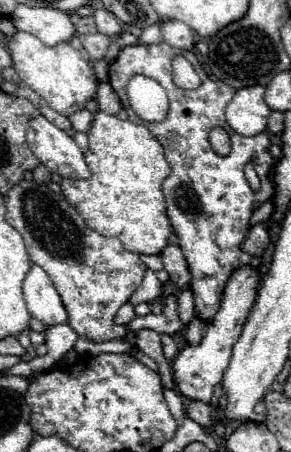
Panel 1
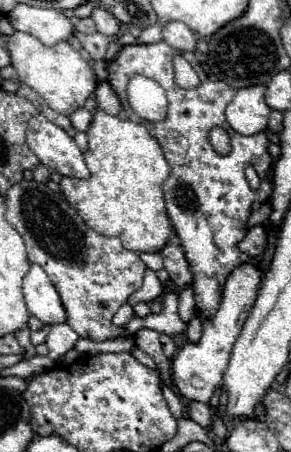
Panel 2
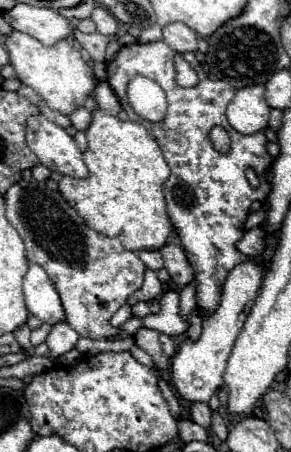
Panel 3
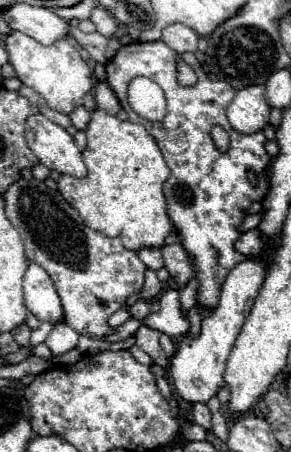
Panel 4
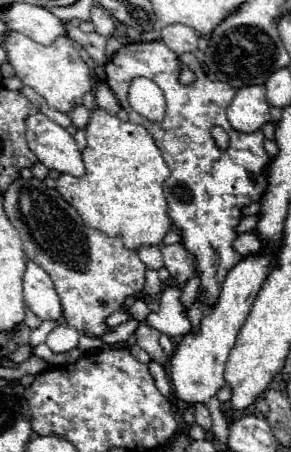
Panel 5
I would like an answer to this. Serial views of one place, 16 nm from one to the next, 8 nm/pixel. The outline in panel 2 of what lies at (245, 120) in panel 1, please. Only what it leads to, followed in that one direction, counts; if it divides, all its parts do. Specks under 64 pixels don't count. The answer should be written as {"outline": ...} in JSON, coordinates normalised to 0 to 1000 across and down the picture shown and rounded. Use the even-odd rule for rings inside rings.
{"outline":[[[845,190],[811,204],[777,239],[777,265],[832,301],[866,301],[914,288],[928,239],[907,226],[907,190]]]}

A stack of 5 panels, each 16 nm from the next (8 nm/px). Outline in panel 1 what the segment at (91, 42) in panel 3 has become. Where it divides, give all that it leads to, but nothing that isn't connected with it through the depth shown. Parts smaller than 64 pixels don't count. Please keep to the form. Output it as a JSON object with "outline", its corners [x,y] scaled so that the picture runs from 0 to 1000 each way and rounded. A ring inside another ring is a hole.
{"outline":[[[309,75],[309,80],[268,80],[282,102],[296,106],[296,115],[309,119],[309,133],[330,137],[330,133],[351,133],[364,124],[364,111],[371,111],[371,97],[378,97],[378,84],[357,80],[357,75]]]}

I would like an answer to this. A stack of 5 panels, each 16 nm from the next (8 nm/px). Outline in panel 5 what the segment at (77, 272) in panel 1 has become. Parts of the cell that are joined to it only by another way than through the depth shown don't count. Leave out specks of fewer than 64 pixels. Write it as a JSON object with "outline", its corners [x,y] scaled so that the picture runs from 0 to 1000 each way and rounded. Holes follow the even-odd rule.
{"outline":[[[124,394],[41,403],[14,425],[14,465],[69,513],[89,571],[172,606],[220,681],[227,717],[316,748],[378,735],[385,726],[364,717],[364,704],[412,686],[440,655],[495,637],[502,588],[474,571],[474,558],[426,549],[412,527],[378,527],[344,509],[289,500],[261,460],[199,420],[165,416]]]}

